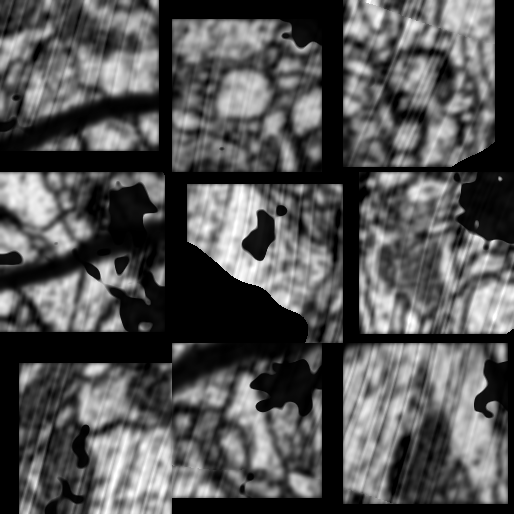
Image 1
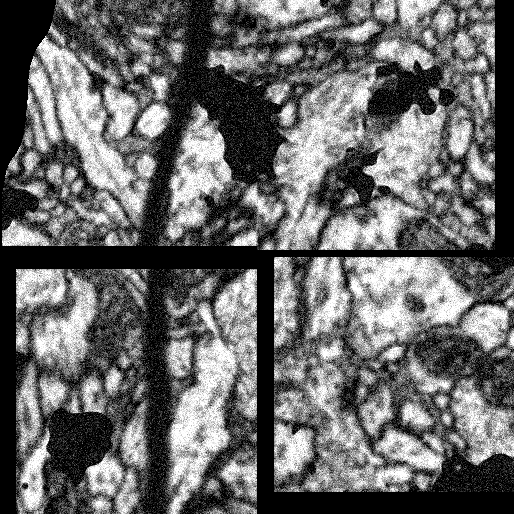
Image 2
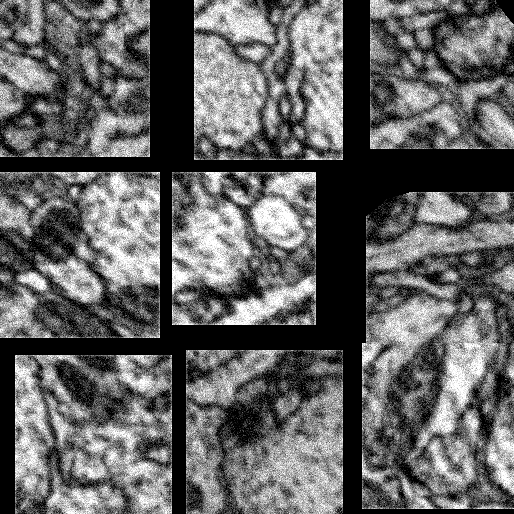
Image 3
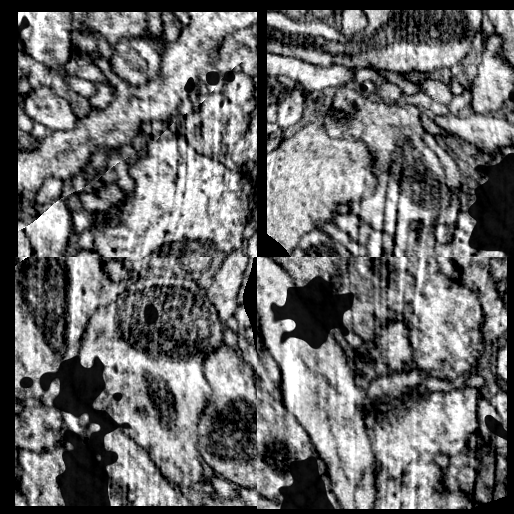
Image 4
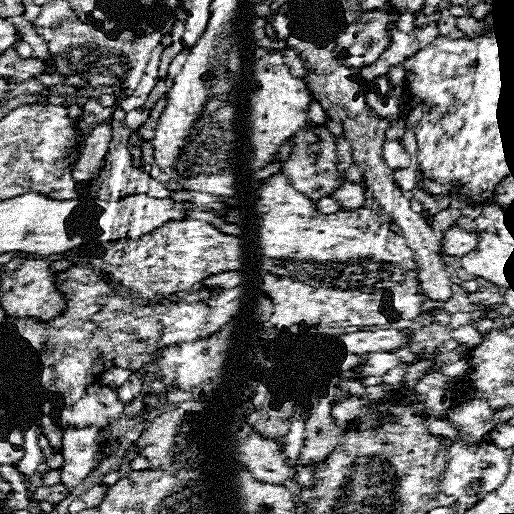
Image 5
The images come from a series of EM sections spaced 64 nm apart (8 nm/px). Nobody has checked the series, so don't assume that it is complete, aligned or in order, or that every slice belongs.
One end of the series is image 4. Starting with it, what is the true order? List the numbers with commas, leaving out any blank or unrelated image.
4, 5, 2, 1, 3

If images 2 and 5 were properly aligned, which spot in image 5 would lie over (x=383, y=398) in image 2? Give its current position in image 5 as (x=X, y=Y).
(x=123, y=403)

